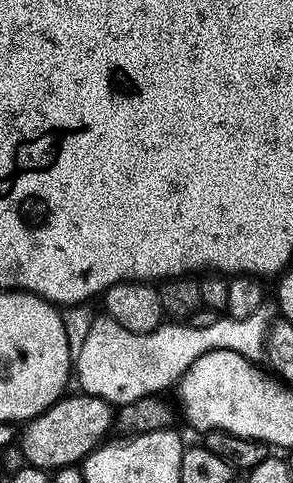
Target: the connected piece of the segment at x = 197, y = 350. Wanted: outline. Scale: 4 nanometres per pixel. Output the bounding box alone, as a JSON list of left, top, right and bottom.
[73,305,273,405]

